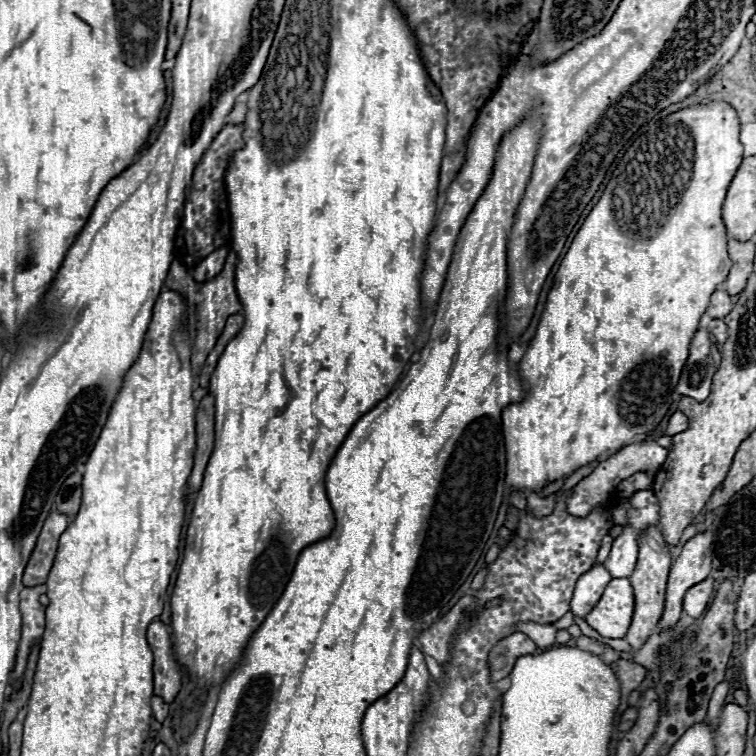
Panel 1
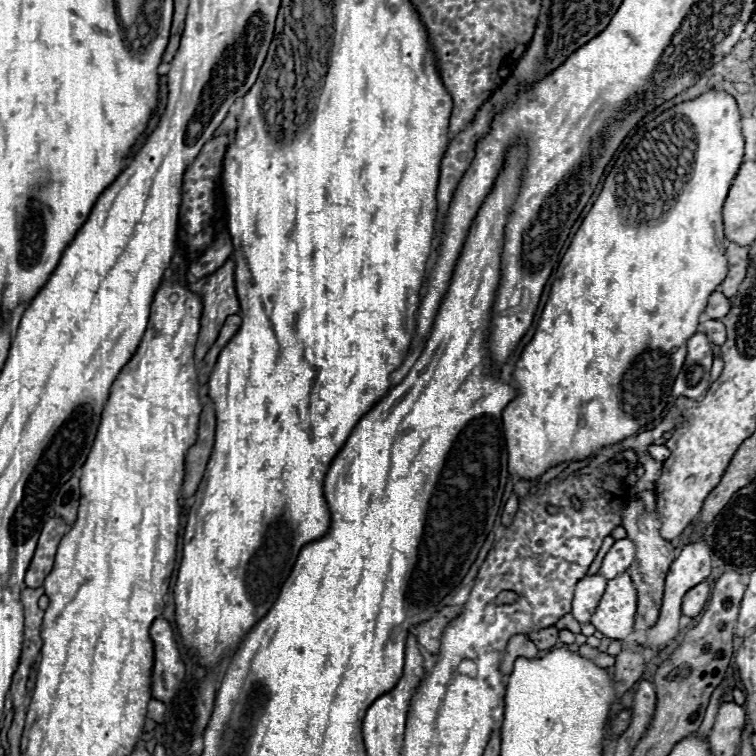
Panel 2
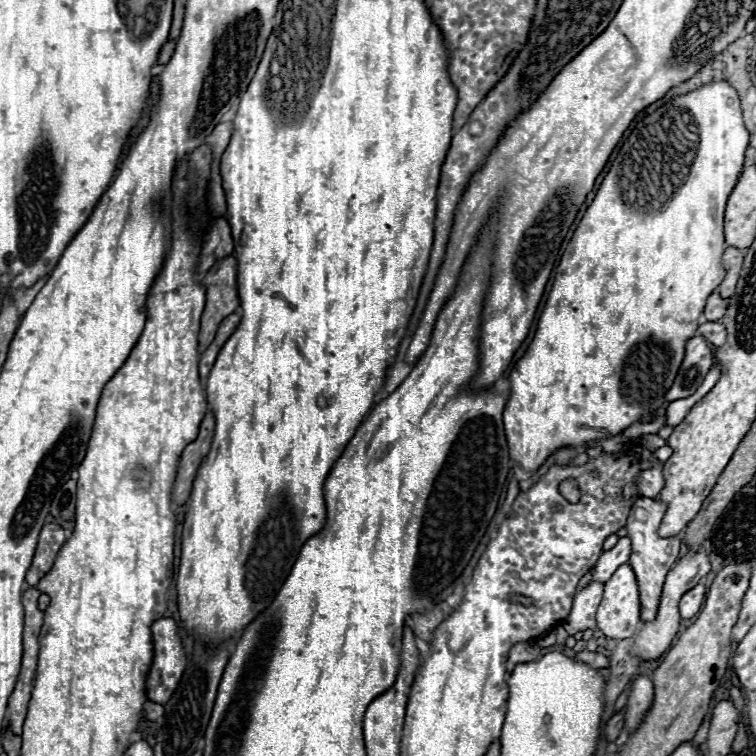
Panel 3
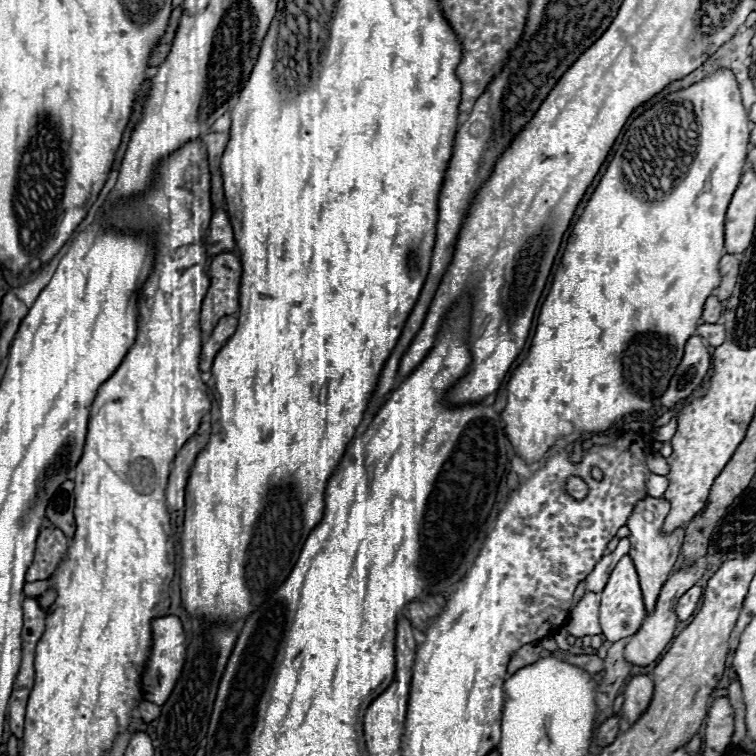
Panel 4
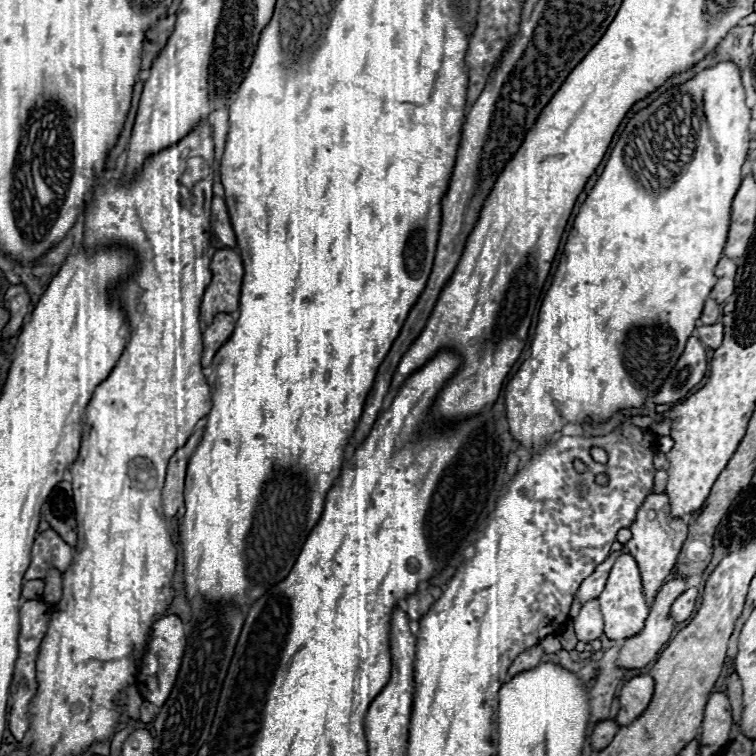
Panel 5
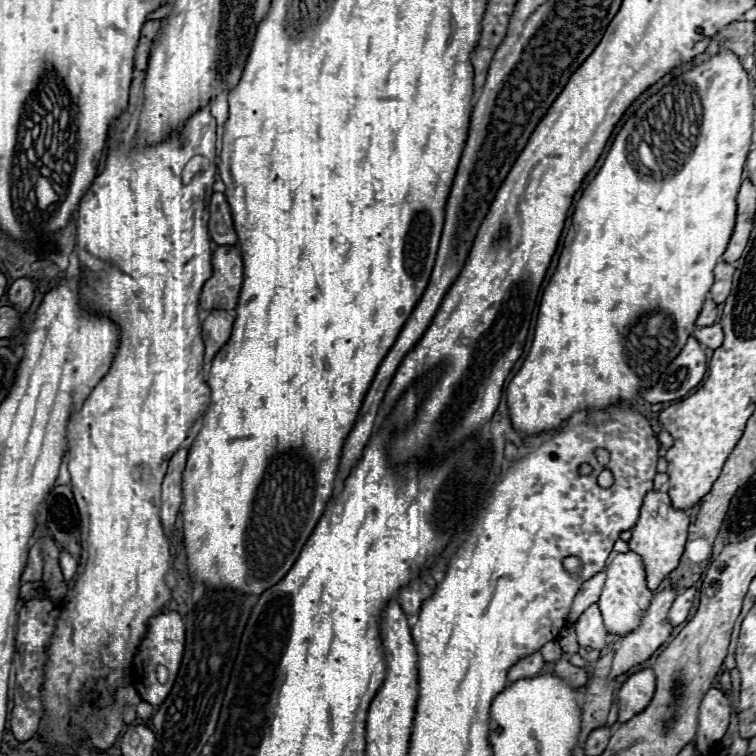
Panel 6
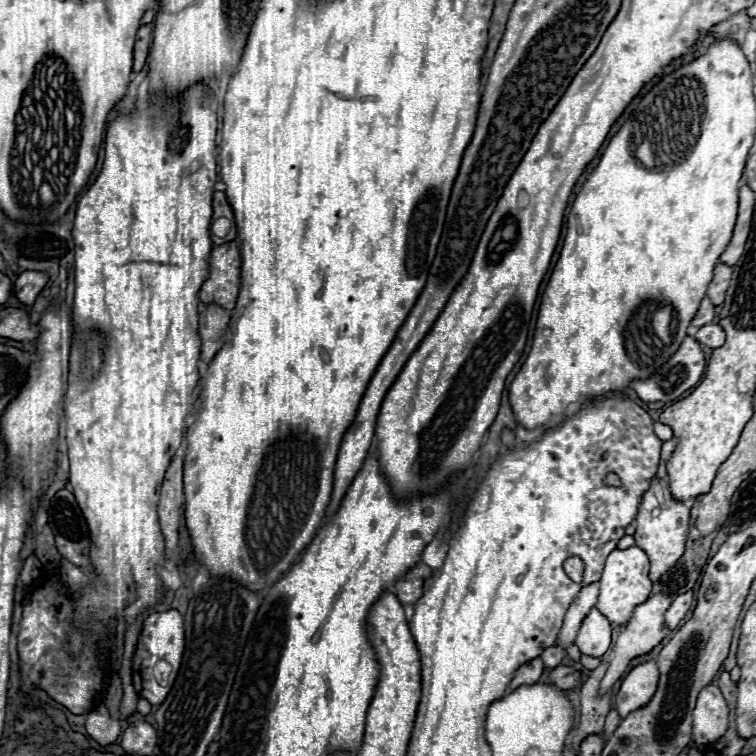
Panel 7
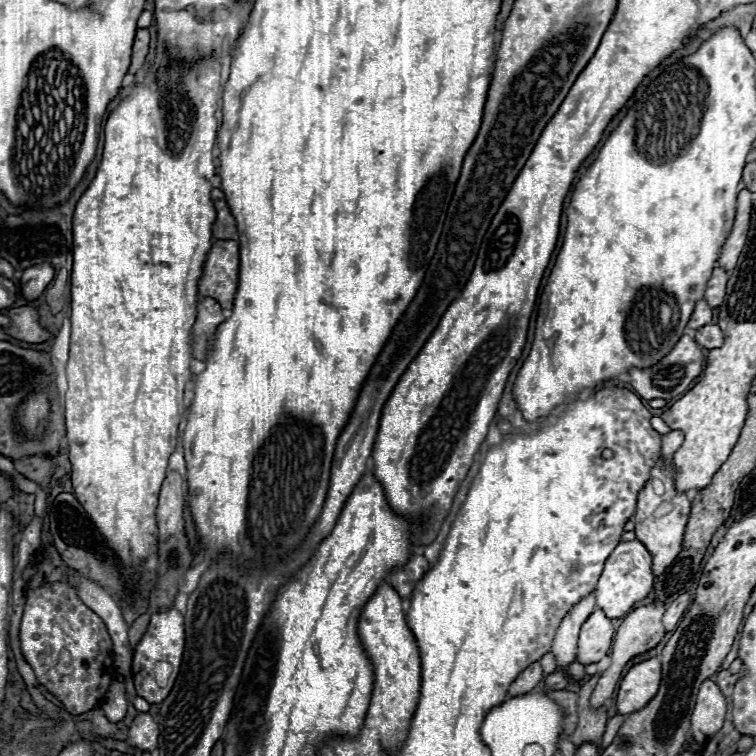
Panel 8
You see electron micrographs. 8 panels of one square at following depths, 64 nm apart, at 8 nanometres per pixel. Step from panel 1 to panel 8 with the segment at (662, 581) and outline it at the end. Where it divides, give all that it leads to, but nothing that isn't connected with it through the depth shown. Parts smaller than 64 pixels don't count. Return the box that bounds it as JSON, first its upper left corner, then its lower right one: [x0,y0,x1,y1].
[634,460,690,576]

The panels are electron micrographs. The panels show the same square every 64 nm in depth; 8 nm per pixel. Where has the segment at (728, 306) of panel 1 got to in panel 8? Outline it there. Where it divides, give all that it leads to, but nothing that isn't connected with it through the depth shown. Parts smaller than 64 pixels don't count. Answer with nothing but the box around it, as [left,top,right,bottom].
[688,300,712,330]

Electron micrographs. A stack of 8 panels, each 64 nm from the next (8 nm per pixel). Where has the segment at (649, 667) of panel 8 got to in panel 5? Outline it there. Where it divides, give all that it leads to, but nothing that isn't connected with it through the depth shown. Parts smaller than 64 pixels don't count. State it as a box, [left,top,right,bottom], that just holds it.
[616,674,654,726]

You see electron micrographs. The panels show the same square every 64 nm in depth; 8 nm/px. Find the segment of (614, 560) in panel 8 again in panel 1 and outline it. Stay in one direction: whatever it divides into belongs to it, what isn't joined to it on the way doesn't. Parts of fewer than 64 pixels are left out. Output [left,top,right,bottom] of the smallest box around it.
[584,578,634,638]

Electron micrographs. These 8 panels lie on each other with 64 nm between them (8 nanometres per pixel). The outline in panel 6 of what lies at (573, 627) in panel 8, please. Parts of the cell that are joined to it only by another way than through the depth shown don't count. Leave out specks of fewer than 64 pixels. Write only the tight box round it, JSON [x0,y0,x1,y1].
[568,568,606,624]

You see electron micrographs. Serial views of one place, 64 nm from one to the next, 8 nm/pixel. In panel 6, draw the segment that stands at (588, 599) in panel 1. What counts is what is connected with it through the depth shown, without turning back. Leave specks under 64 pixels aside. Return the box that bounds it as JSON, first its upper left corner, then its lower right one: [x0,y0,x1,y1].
[574,604,606,650]

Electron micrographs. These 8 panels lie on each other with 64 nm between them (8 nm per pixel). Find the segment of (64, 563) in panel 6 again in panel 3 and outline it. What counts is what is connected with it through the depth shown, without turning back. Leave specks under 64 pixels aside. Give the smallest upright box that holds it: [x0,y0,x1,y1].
[26,522,66,586]

